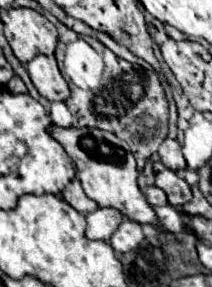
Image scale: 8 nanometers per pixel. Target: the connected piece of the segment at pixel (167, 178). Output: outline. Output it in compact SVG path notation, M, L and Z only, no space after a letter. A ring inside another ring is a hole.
M163 170L157 174L155 186L159 186L167 194L167 202L171 206L183 206L191 200L191 188L189 184L179 178L173 170Z

